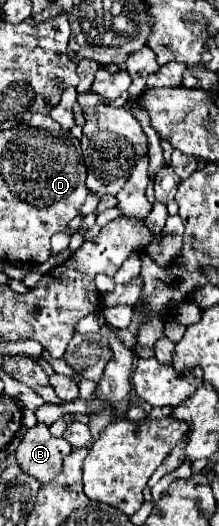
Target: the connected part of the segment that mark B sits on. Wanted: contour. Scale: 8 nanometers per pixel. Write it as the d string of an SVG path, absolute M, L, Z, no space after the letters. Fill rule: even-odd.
M36 424L30 428L16 448L18 466L30 476L38 478L42 484L48 484L60 468L64 456L72 452L72 446L64 438L54 438L46 424Z

